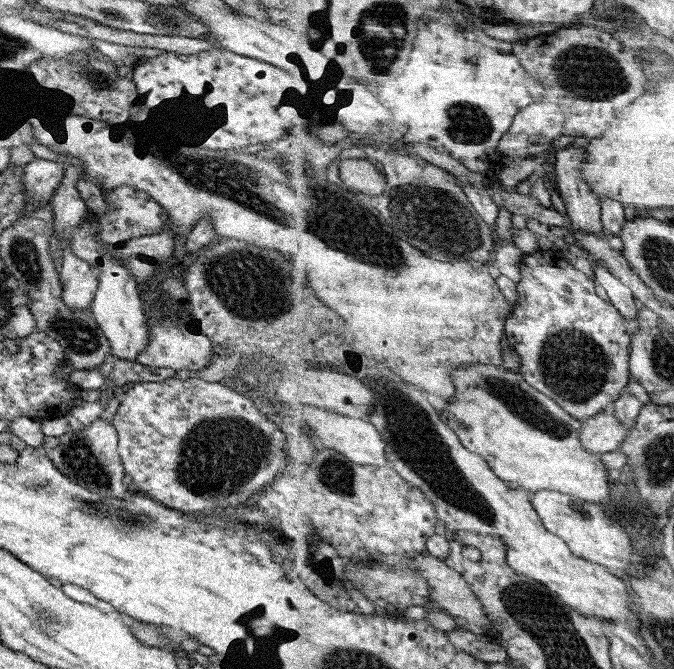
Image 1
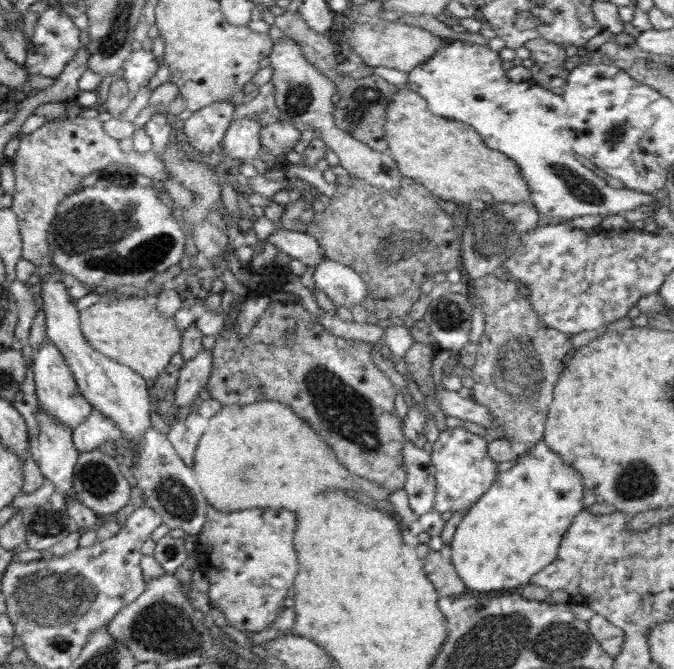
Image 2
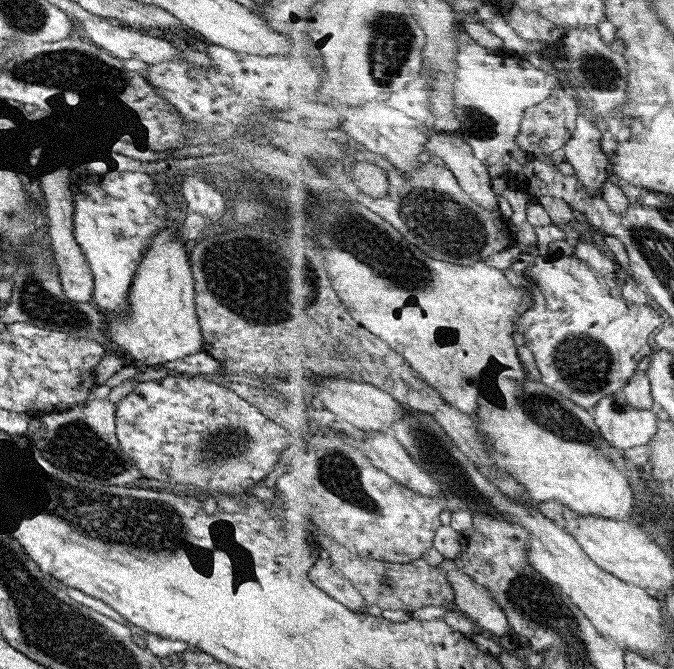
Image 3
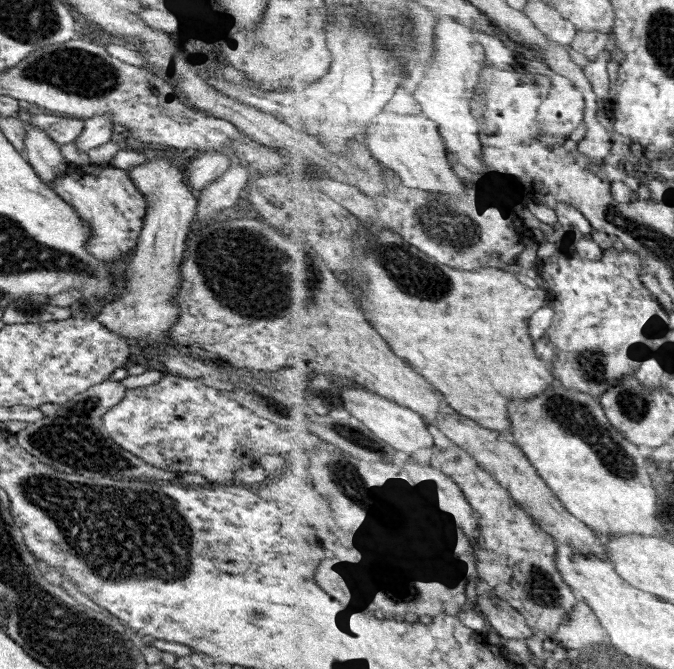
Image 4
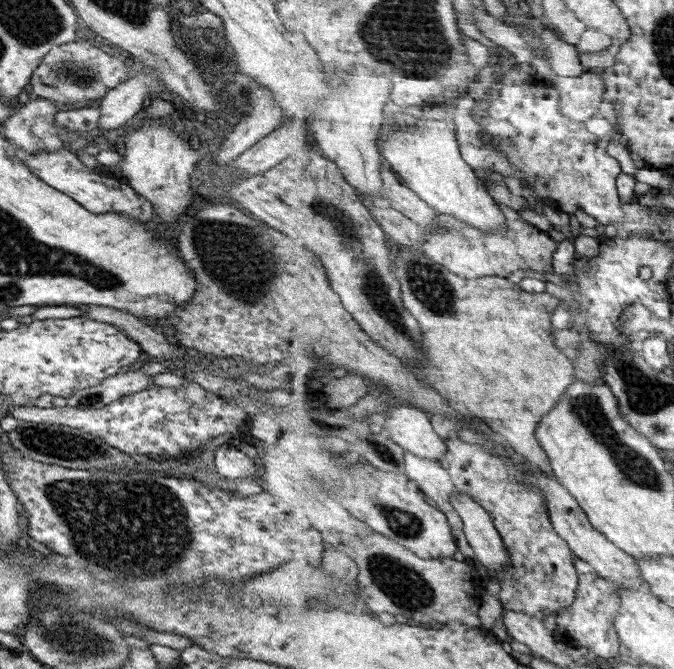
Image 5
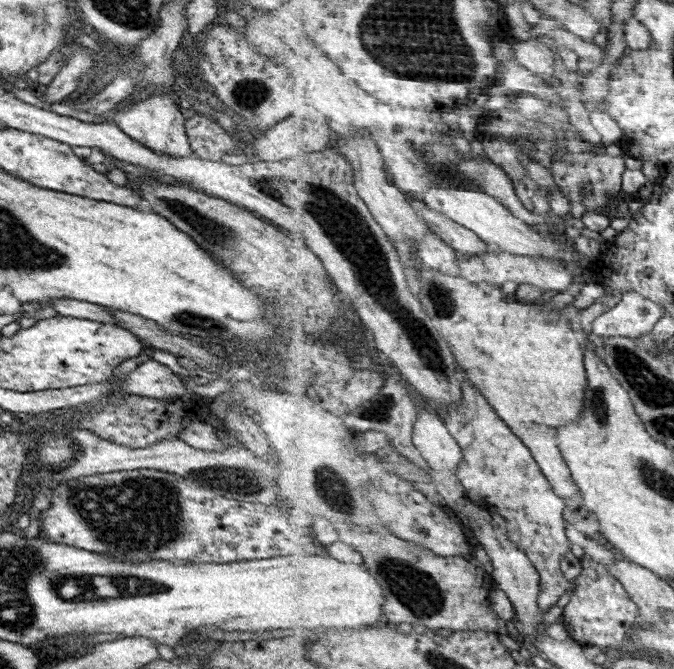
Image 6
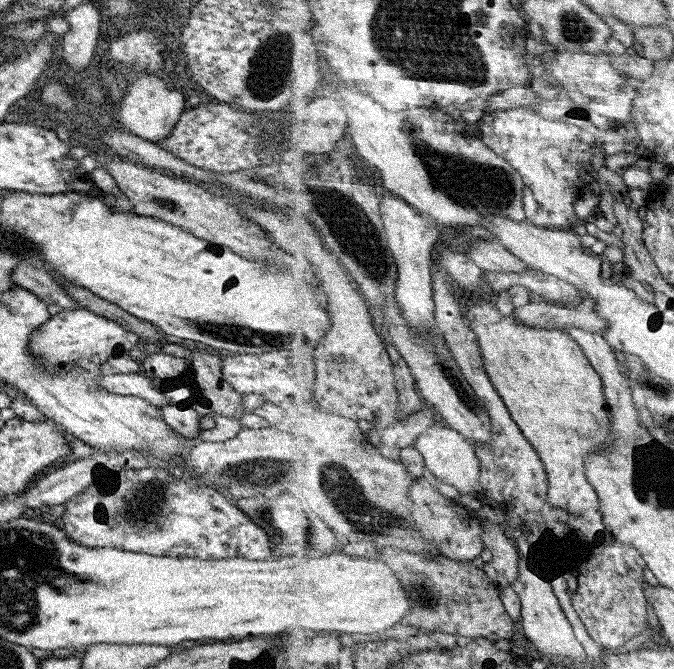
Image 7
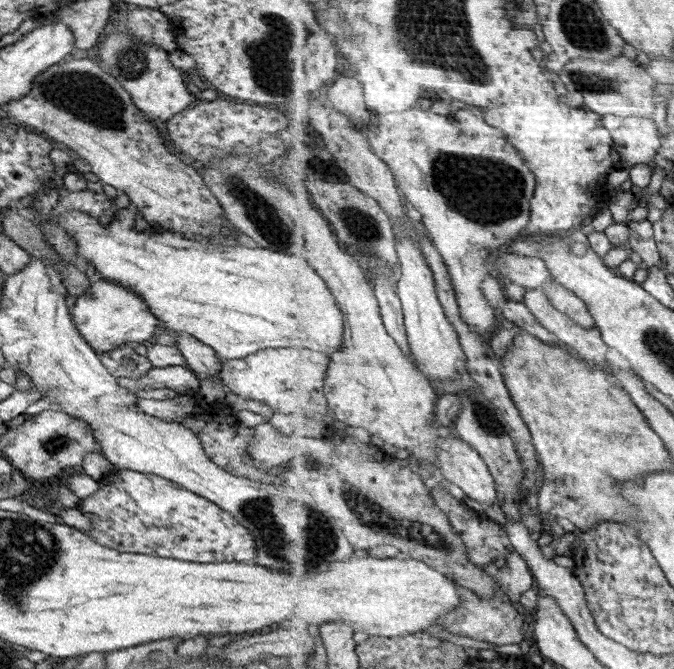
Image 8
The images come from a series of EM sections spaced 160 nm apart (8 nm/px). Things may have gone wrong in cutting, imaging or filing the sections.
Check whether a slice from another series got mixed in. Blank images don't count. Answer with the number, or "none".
2

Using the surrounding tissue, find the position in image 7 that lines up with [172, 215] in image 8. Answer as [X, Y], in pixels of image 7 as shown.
[172, 215]

